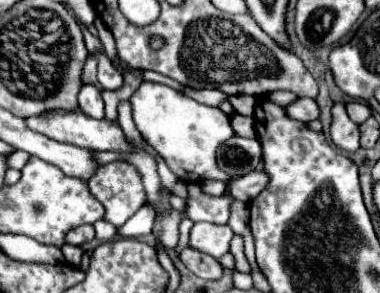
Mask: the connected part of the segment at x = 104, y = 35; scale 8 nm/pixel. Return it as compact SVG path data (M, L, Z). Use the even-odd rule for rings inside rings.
M100 17L96 18L94 25L98 30L98 37L104 46L108 58L110 60L114 59L114 57L119 58L114 37L112 37L110 30L106 29L107 27Z

